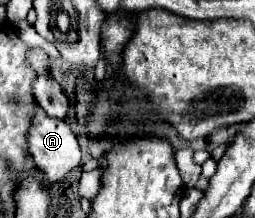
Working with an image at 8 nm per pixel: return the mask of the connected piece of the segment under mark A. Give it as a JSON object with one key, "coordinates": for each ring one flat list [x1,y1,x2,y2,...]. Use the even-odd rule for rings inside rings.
{"coordinates":[[33,104,33,118,31,118,31,128,27,132,27,142,29,142,29,152,35,160,35,166,43,170,47,180,53,184,63,180,81,162,81,148,77,144,77,136,73,134,71,126,63,120,47,116,39,104]]}

